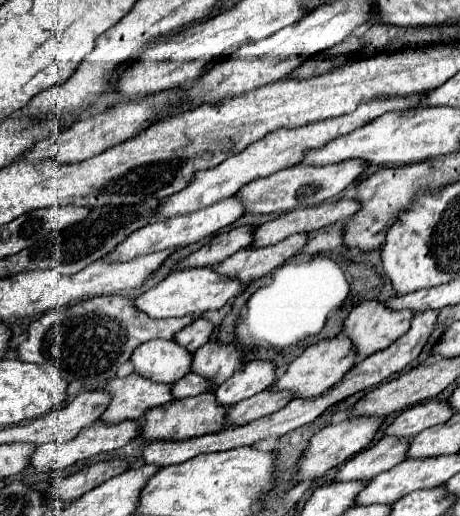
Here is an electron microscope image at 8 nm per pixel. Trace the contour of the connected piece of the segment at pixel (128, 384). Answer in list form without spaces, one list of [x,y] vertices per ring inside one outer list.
[[[137,373],[109,381],[107,391],[113,393],[113,401],[101,417],[101,421],[107,423],[119,423],[125,419],[139,421],[143,419],[145,411],[175,401],[175,397],[171,395],[171,385],[153,383]]]

